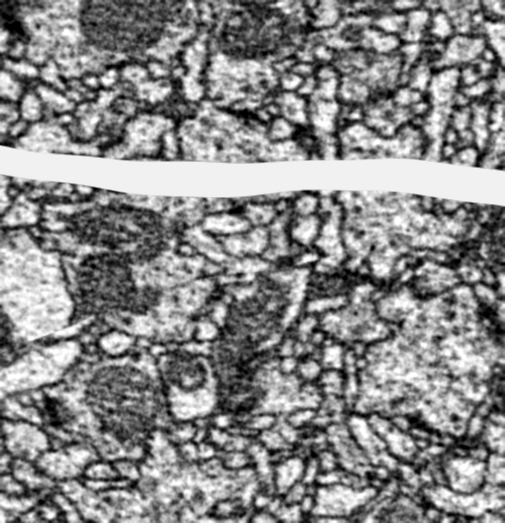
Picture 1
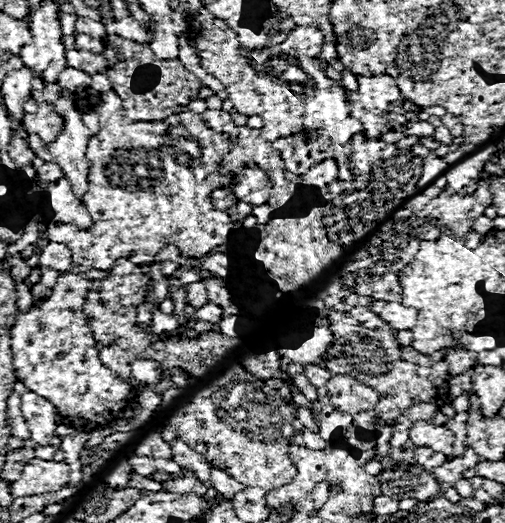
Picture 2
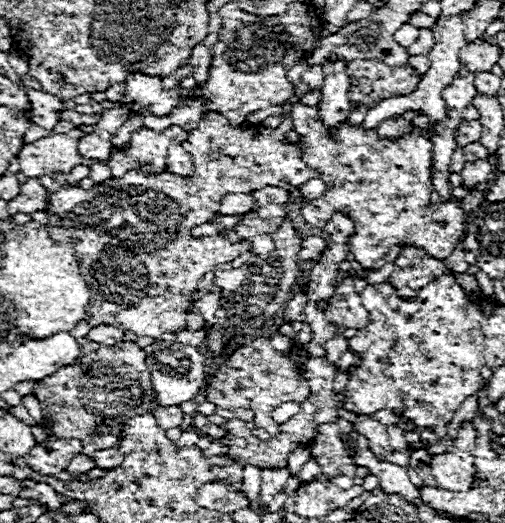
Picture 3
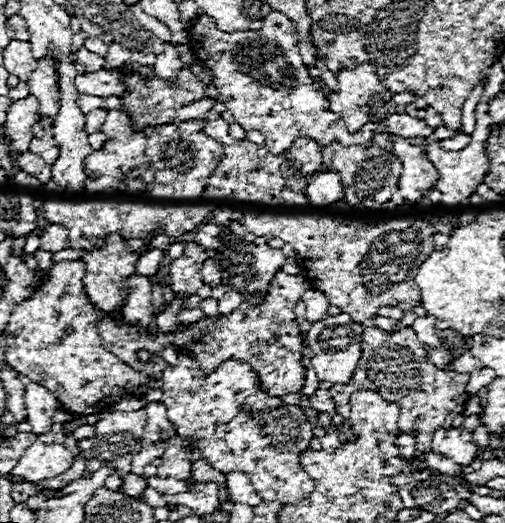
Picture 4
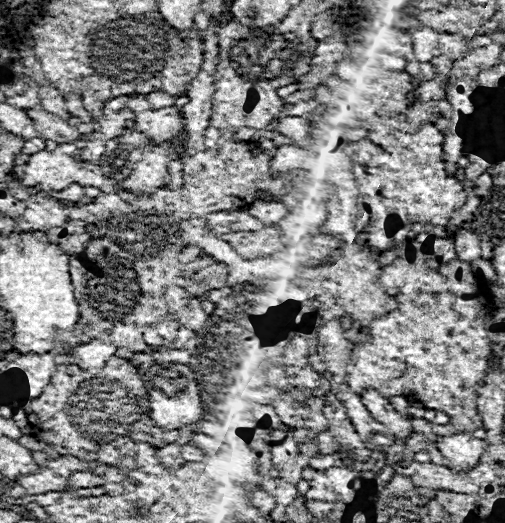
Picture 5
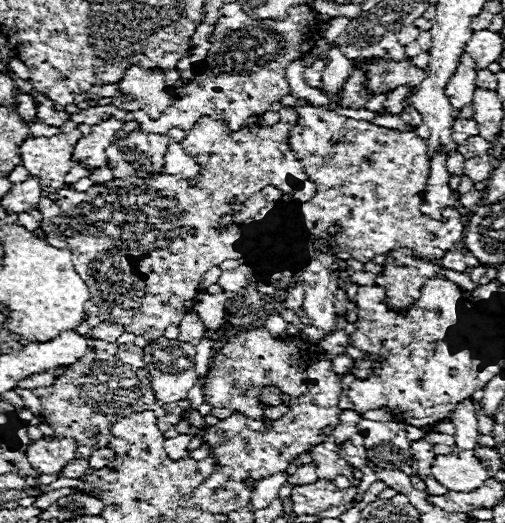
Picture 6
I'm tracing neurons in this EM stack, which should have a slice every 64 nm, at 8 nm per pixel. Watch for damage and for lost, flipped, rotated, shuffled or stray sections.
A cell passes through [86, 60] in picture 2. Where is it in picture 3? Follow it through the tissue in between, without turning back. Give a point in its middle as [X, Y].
[372, 82]

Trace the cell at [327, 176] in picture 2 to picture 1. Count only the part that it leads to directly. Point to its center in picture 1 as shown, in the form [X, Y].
[171, 149]

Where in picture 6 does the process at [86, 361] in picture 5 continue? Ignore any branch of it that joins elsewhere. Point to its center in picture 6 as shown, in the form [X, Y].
[108, 332]

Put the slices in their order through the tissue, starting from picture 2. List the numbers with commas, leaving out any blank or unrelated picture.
2, 4, 6, 3, 1, 5

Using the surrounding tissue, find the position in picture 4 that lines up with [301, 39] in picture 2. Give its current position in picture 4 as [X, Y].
[281, 27]

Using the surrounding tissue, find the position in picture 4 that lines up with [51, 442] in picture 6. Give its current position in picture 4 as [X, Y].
[453, 431]

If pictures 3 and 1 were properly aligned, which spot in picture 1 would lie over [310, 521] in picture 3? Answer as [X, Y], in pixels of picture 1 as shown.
[323, 520]

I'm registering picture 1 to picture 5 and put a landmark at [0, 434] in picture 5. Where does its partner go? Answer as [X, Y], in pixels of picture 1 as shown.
[20, 420]

